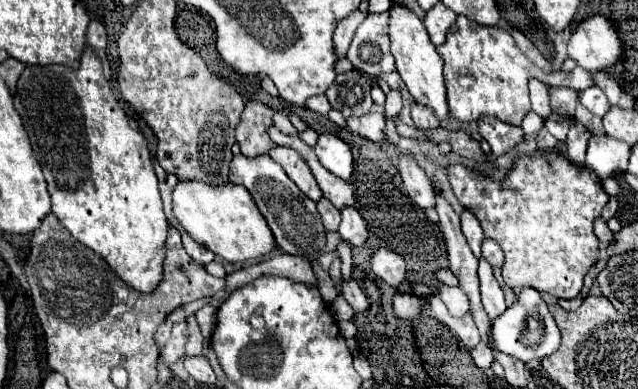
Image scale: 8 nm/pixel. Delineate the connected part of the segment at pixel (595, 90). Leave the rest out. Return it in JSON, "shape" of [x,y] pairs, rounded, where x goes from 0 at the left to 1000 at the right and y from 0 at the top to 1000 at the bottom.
{"shape":[[[923,224],[917,234],[908,234],[908,265],[920,275],[929,296],[939,296],[939,301],[945,301],[958,275],[948,239],[939,224]]]}

